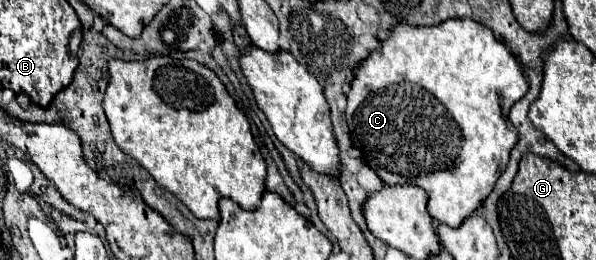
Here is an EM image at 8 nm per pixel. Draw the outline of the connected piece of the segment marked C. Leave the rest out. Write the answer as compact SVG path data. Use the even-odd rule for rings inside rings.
M446 20L440 26L408 26L408 24L398 24L390 30L390 36L382 40L380 50L374 50L360 66L356 72L356 78L352 80L352 88L348 92L348 108L346 108L346 122L350 126L350 136L354 146L362 152L364 162L390 186L394 184L416 184L424 188L430 196L428 200L428 212L434 220L448 224L448 226L460 226L484 200L486 196L494 190L494 184L498 176L506 170L508 160L510 160L510 150L518 142L518 130L512 126L508 128L508 112L510 108L528 92L528 80L522 72L522 66L514 58L514 54L506 48L504 42L500 42L490 28L486 28L480 22L474 20Z

